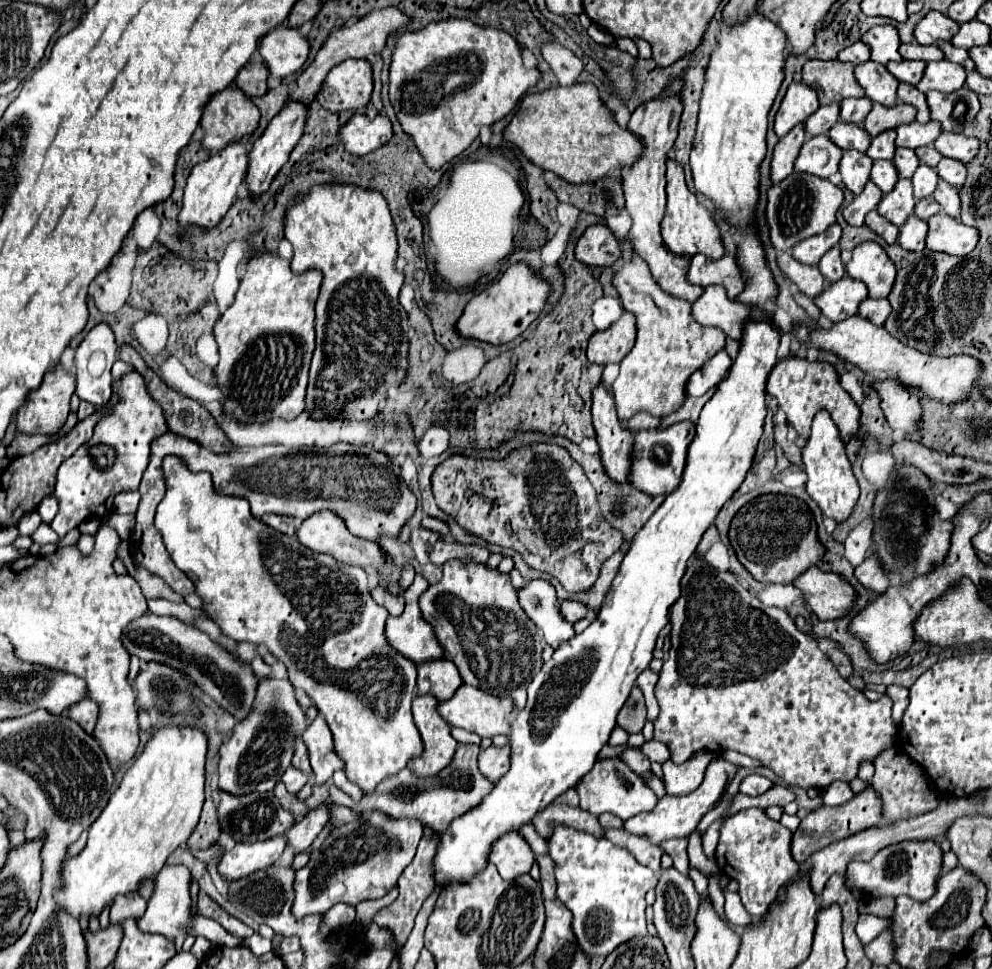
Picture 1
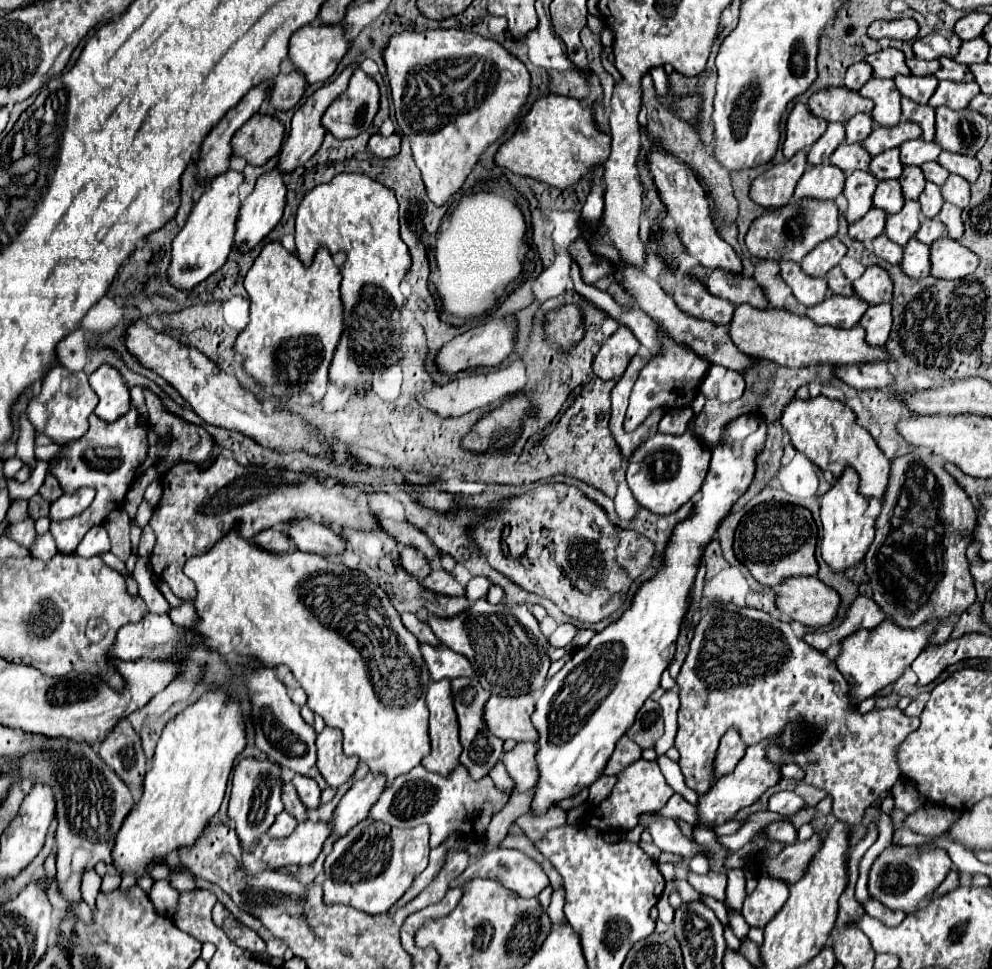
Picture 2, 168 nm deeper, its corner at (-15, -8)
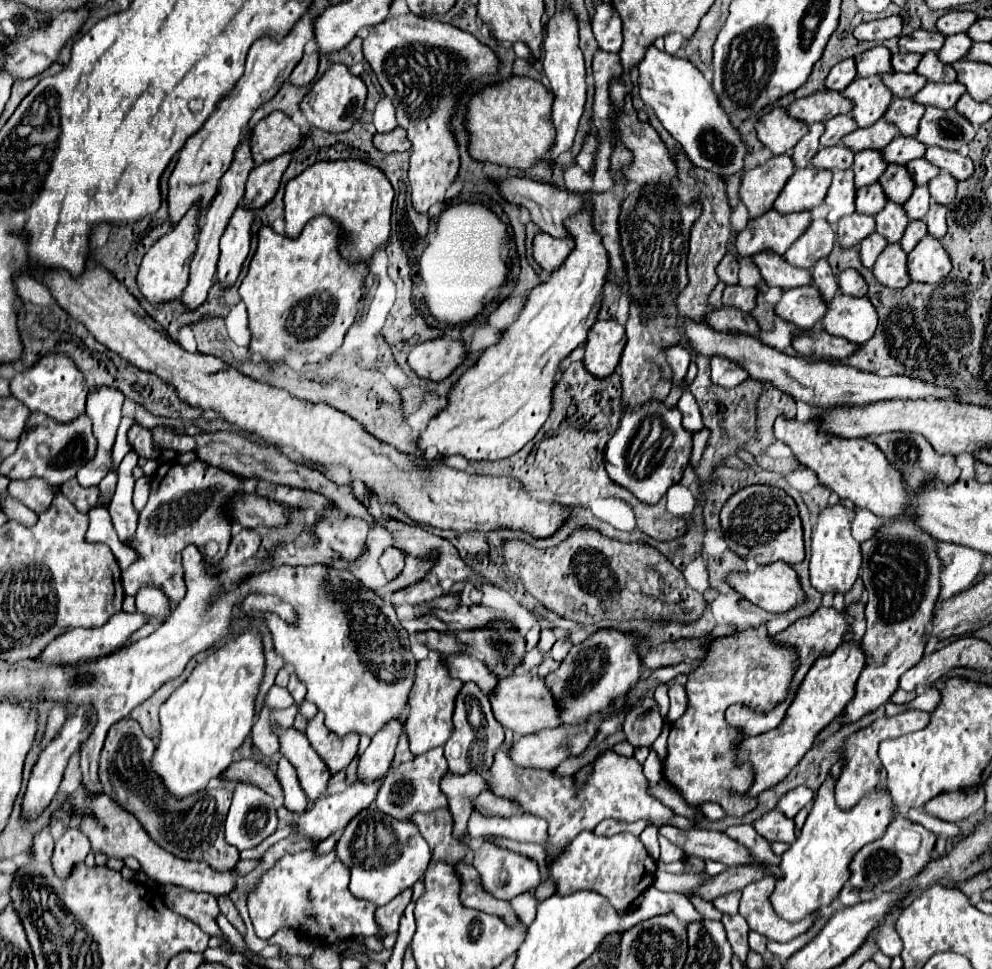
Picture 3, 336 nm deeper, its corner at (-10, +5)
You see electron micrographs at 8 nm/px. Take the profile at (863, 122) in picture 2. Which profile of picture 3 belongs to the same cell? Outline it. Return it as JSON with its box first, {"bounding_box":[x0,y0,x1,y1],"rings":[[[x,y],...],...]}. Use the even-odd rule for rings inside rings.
{"bounding_box":[821,114,857,146],"rings":[[[839,114],[825,124],[825,132],[821,136],[821,146],[835,146],[841,142],[843,136],[853,132],[857,128],[855,120],[851,120],[849,114]]]}

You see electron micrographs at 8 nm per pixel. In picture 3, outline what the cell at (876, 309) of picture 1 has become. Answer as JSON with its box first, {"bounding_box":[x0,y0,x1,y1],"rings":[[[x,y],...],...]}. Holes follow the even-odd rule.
{"bounding_box":[823,294,877,344],"rings":[[[837,294],[829,304],[823,326],[825,332],[833,336],[843,336],[855,344],[865,344],[875,334],[877,308],[871,306],[871,300],[867,300],[867,296],[851,298]]]}

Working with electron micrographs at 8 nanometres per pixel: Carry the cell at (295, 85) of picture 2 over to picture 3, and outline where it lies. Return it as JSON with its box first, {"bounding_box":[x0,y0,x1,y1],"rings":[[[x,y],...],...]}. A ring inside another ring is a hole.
{"bounding_box":[289,42,319,86],"rings":[[[311,42],[311,44],[307,44],[301,62],[291,72],[289,82],[293,86],[307,86],[307,84],[311,84],[313,78],[315,78],[315,74],[317,74],[317,66],[319,66],[319,56],[315,52],[315,44]]]}

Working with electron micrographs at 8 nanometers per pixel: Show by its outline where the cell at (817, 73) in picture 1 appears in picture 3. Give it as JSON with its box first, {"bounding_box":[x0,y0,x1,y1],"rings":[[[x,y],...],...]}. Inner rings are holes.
{"bounding_box":[789,88,851,124],"rings":[[[823,88],[811,96],[805,96],[803,100],[795,100],[789,106],[789,114],[807,124],[825,122],[837,114],[851,114],[851,100],[839,92],[829,92]]]}

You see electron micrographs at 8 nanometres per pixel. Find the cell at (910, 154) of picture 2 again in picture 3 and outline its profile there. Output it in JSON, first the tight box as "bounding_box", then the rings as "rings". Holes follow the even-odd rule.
{"bounding_box":[883,136,927,164],"rings":[[[897,136],[895,140],[891,140],[891,144],[887,144],[887,148],[883,148],[883,156],[887,162],[907,164],[913,158],[925,156],[925,150],[927,150],[927,146],[919,144],[919,140],[915,140],[915,138]]]}

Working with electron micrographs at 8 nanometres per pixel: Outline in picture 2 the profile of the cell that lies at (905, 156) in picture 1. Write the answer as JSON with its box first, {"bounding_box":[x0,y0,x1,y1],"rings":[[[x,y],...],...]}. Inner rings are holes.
{"bounding_box":[900,167,924,199],"rings":[[[904,167],[902,175],[900,175],[900,187],[902,187],[902,195],[904,199],[918,199],[920,193],[924,191],[924,175],[920,173],[920,167]]]}

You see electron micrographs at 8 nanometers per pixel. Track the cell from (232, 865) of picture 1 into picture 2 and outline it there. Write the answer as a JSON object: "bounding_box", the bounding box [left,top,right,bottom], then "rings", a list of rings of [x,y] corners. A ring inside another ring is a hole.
{"bounding_box":[264,821,332,867],"rings":[[[304,821],[284,839],[272,839],[266,847],[264,861],[270,867],[310,865],[320,855],[326,839],[332,837],[332,825],[322,821]]]}

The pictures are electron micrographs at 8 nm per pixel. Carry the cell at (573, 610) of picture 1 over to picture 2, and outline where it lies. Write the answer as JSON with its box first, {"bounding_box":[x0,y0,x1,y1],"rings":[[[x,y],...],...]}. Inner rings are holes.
{"bounding_box":[548,623,578,647],"rings":[[[570,623],[560,625],[560,627],[548,637],[548,643],[550,643],[550,647],[566,647],[566,645],[574,639],[576,633],[578,633],[578,629],[576,629],[574,625],[570,625]]]}

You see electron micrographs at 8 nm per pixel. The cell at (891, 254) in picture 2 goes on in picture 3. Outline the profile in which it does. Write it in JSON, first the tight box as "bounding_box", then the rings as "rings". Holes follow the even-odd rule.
{"bounding_box":[859,232,887,268],"rings":[[[873,232],[871,236],[867,236],[867,240],[863,240],[863,242],[861,242],[861,248],[859,248],[863,266],[873,268],[875,260],[879,258],[879,254],[883,252],[885,246],[887,246],[887,240],[883,240],[883,236],[879,236],[877,232]]]}

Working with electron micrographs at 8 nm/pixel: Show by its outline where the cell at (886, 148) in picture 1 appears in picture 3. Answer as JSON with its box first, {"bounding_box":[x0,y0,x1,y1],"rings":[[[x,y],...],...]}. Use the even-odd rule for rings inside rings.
{"bounding_box":[853,150,887,186],"rings":[[[867,150],[867,152],[857,152],[855,162],[853,162],[853,172],[855,172],[855,186],[867,186],[879,180],[879,176],[887,170],[887,162],[883,160],[881,152]]]}

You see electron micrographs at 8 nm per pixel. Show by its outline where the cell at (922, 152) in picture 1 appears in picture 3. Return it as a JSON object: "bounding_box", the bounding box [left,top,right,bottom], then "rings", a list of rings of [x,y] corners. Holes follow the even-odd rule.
{"bounding_box":[907,158,939,186],"rings":[[[923,158],[911,160],[911,164],[907,164],[907,168],[909,168],[917,186],[927,184],[931,178],[935,178],[939,174],[939,168],[935,168],[933,164],[927,164],[927,160],[923,160]]]}

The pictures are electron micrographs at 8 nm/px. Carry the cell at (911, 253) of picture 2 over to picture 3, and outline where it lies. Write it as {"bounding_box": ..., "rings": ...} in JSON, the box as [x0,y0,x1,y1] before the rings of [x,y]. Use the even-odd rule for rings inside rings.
{"bounding_box":[873,242,911,288],"rings":[[[899,242],[889,244],[873,266],[875,278],[889,288],[905,288],[911,278],[907,278],[907,254],[899,248]]]}

